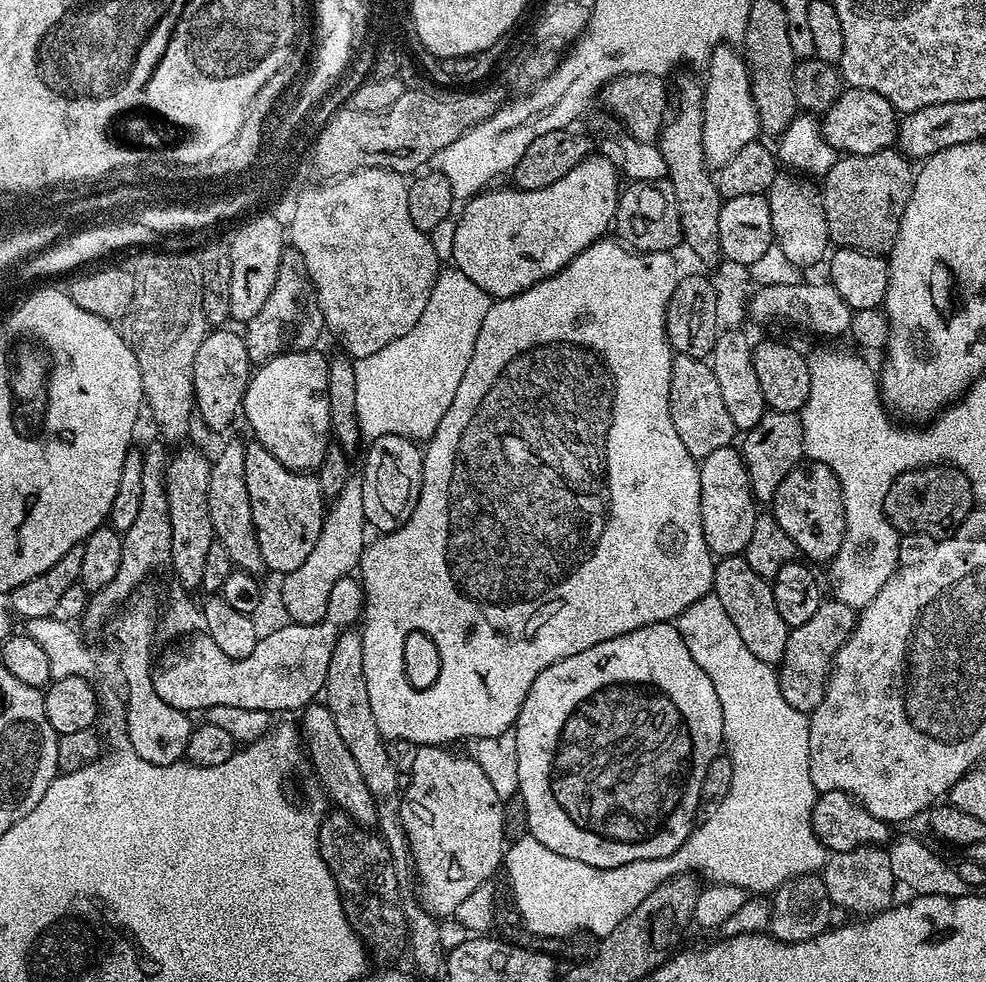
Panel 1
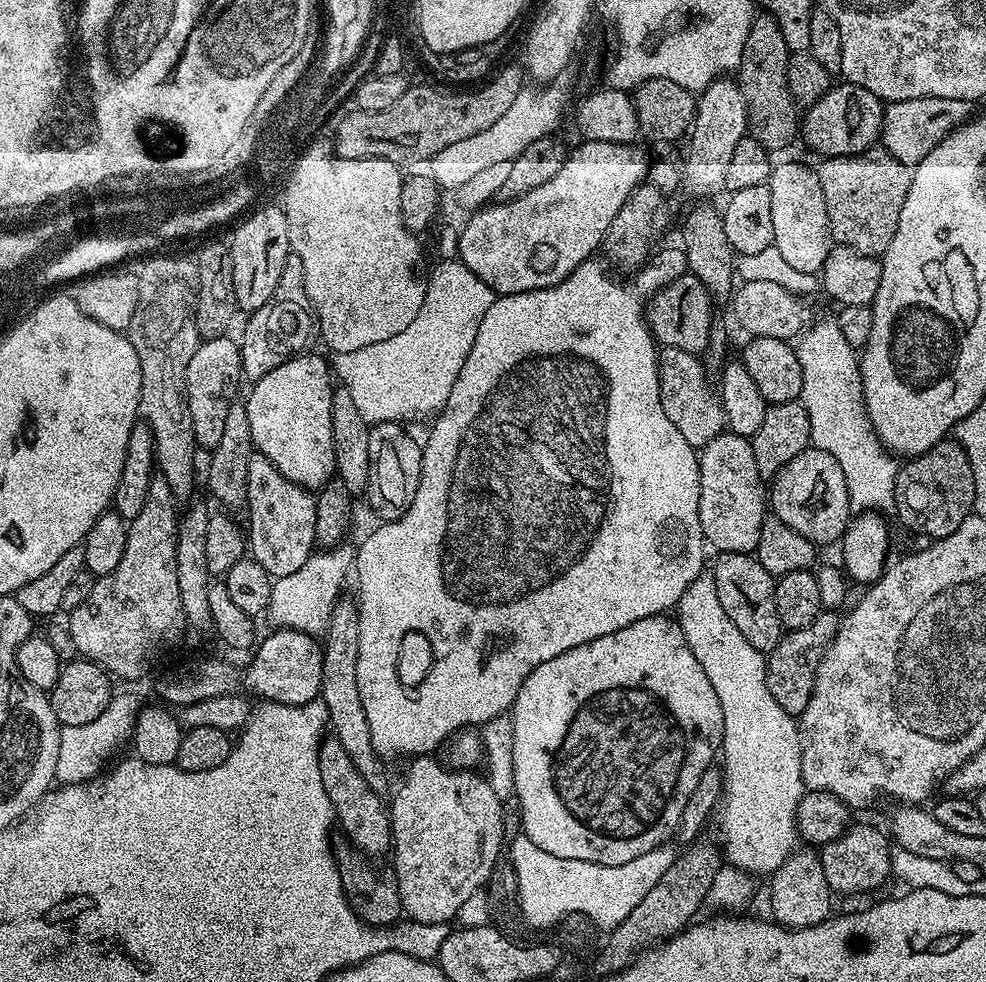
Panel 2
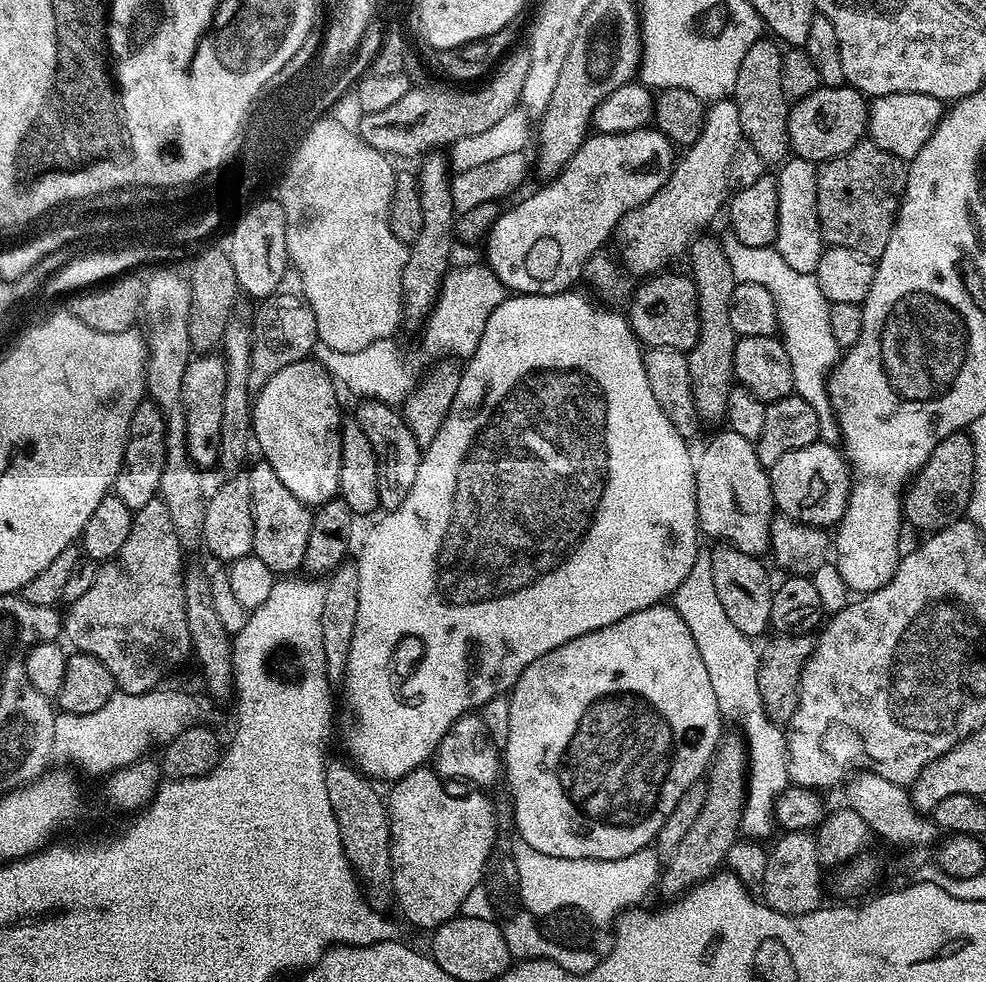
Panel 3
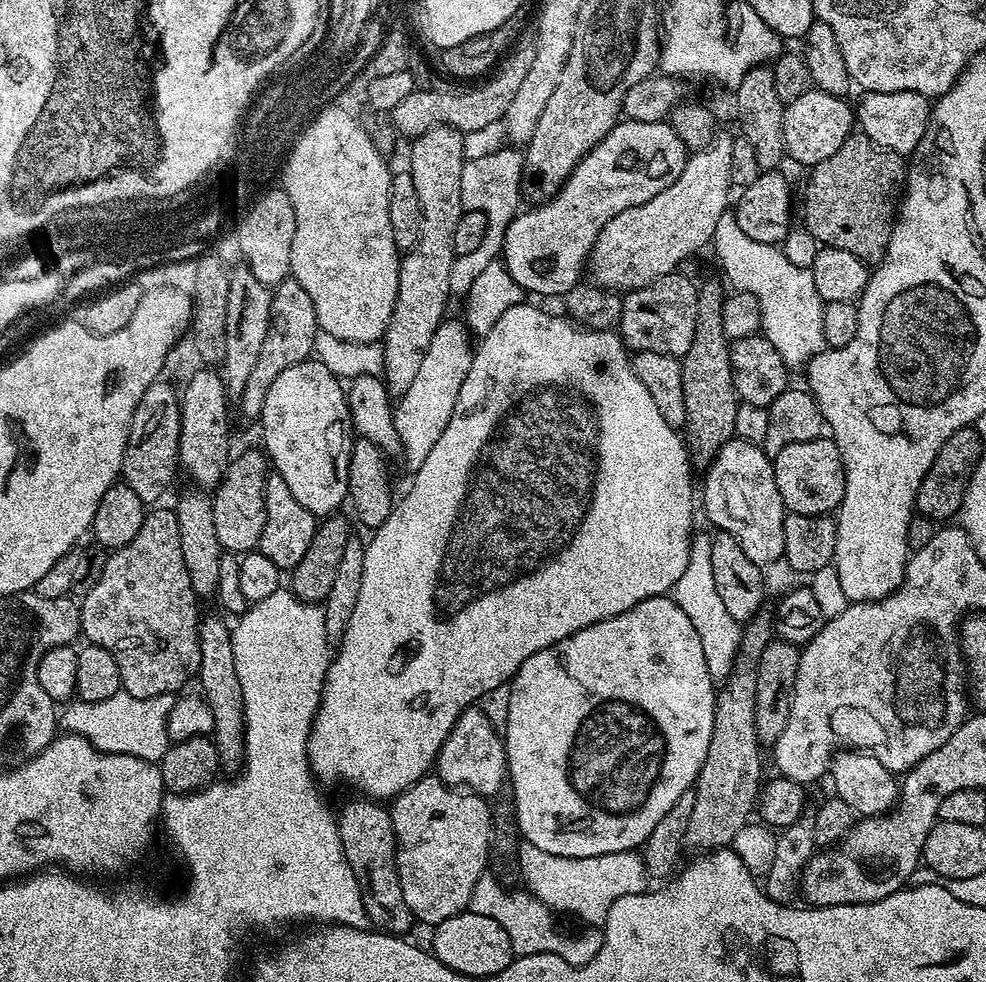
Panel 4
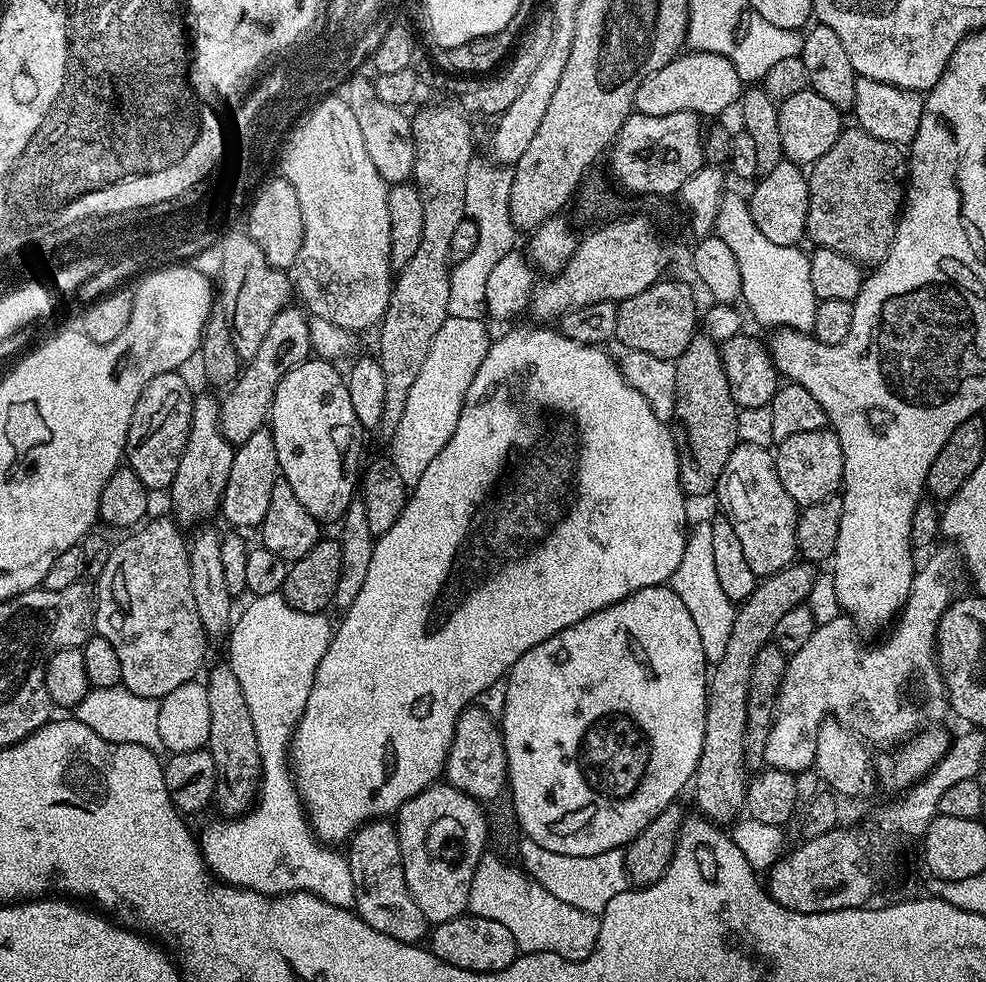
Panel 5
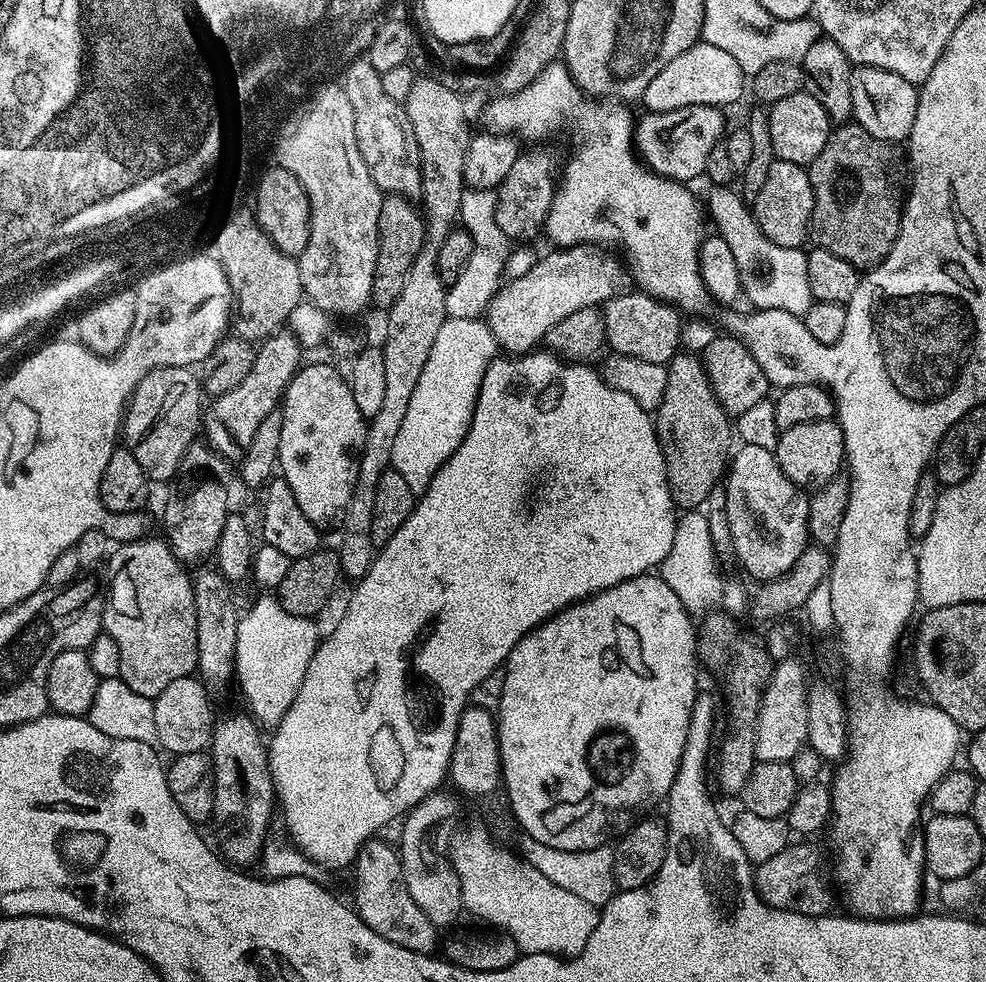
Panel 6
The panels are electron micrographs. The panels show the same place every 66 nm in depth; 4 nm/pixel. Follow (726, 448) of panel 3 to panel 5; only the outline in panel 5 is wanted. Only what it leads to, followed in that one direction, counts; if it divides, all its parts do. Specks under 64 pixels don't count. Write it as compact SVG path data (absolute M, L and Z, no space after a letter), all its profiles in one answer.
M737 444L736 449L730 454L730 462L726 462L722 492L723 488L724 500L728 503L726 515L731 520L739 541L742 542L742 551L750 570L758 578L765 578L793 563L798 556L796 551L798 506L794 498L786 494L782 478L778 478L773 453L762 446Z

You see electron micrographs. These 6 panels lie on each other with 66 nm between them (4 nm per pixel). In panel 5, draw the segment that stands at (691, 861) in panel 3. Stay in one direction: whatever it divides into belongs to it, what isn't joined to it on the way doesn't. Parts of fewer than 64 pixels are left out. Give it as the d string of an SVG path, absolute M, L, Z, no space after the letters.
M793 562L782 571L761 579L752 593L737 607L726 653L708 676L706 734L696 774L690 784L693 789L696 787L699 815L717 826L731 825L741 815L744 795L748 793L750 776L744 763L744 747L748 721L748 687L754 658L757 657L758 650L771 641L779 619L794 606L809 599L816 578L814 572L815 567L807 562Z

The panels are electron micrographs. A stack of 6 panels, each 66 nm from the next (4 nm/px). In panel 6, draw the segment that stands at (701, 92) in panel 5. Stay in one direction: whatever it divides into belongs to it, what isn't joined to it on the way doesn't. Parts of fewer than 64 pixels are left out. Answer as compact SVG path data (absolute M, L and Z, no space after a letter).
M703 40L678 54L654 76L641 96L643 107L650 112L666 113L683 106L714 105L719 108L736 103L746 92L748 80L742 66L726 50Z

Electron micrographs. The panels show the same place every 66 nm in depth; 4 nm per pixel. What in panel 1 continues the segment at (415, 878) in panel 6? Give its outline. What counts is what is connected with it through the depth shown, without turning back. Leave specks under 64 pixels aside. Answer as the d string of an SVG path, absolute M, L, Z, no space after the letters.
M420 746L415 749L412 773L408 780L406 776L406 787L400 801L400 817L408 839L410 864L414 872L416 868L416 876L420 879L418 903L437 918L451 917L469 894L474 894L478 886L489 883L493 879L491 876L501 871L506 851L504 801L494 794L494 786L490 786L482 766L478 766L471 755L459 756L448 751L452 750L444 746Z

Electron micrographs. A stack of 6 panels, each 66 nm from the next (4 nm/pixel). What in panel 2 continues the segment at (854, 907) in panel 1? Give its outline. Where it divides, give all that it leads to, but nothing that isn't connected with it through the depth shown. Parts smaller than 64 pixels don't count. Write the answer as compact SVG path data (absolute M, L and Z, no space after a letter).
M853 823L834 842L819 849L822 871L833 893L852 896L855 892L872 892L890 880L893 845L885 833L884 836L872 824Z

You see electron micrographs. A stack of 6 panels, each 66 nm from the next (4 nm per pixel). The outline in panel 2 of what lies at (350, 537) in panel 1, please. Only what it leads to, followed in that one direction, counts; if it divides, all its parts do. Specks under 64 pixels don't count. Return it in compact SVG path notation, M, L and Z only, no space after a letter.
M340 542L333 547L317 551L308 559L306 566L294 570L294 574L273 579L267 610L267 615L272 616L273 625L293 628L317 638L323 637L336 601L341 599L340 587L347 576L349 579L354 568L353 545L344 543Z

